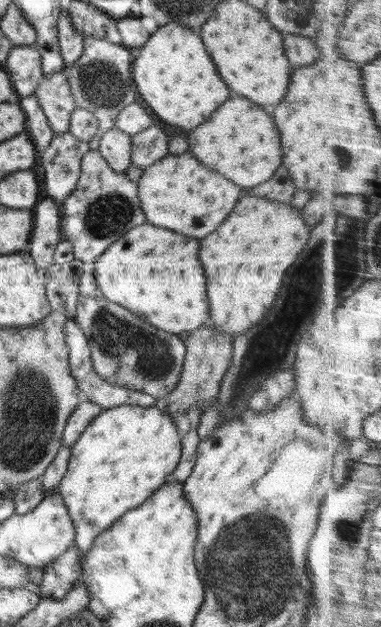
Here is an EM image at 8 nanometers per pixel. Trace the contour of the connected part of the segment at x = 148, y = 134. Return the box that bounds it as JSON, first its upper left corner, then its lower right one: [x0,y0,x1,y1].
[131,124,170,170]

